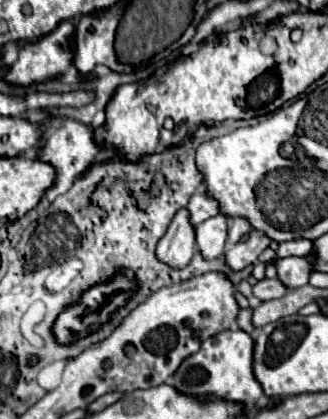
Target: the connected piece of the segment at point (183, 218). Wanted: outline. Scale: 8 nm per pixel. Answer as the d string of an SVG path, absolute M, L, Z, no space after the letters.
M183 207L175 213L167 233L159 241L157 257L169 267L185 267L191 261L195 247L195 227L189 221L189 211Z

